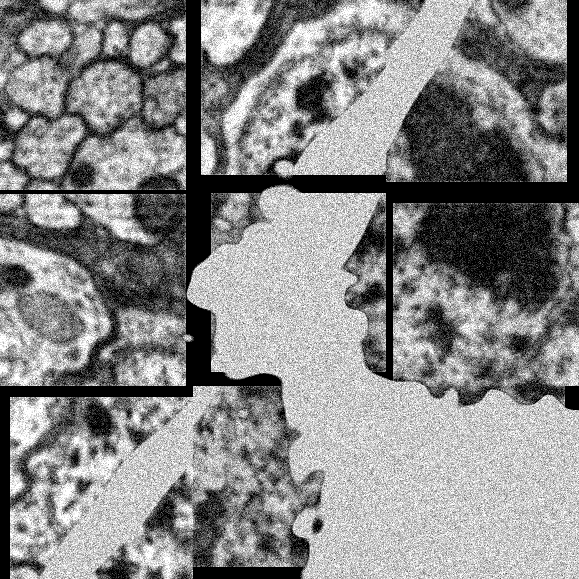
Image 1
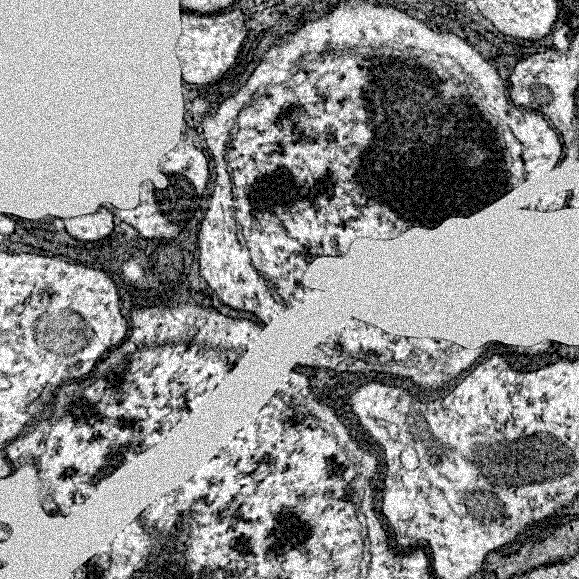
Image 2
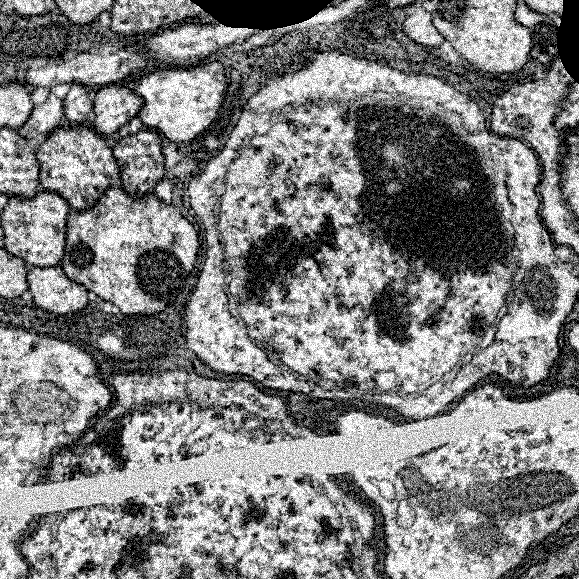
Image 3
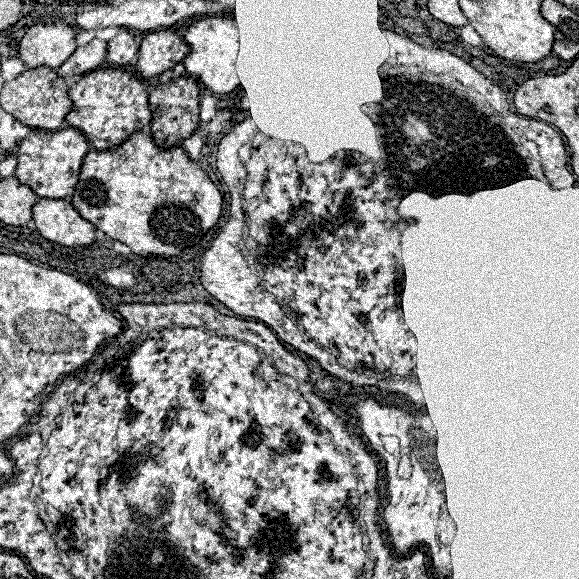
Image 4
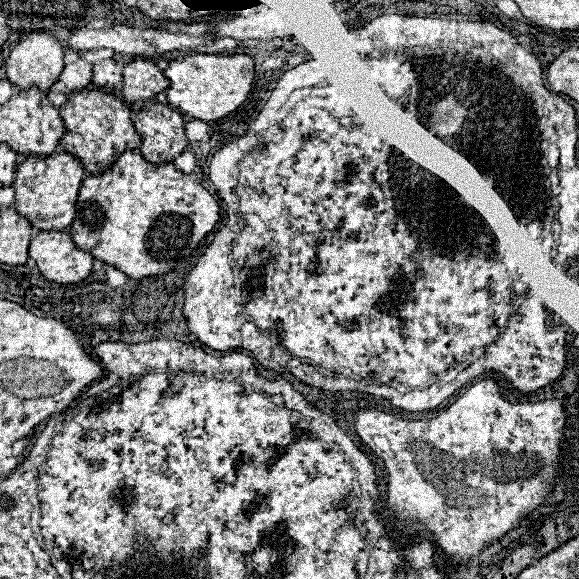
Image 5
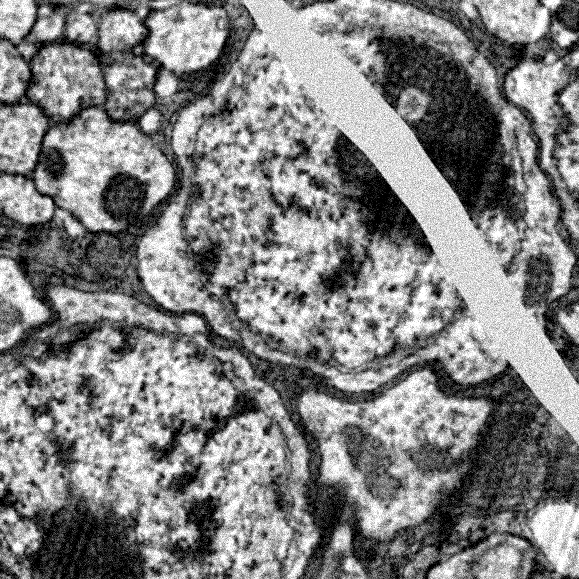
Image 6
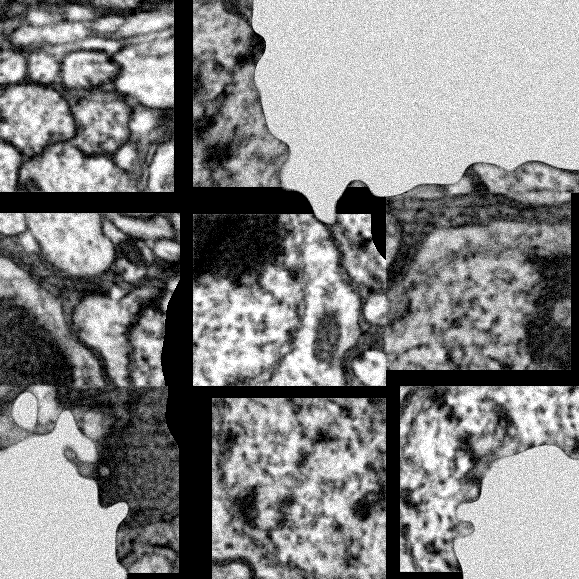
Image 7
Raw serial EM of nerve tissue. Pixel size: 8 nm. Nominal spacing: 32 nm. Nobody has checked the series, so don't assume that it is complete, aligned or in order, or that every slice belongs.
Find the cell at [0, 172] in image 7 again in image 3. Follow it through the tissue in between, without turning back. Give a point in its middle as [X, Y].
[35, 230]

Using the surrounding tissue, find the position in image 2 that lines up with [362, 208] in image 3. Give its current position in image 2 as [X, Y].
[364, 166]

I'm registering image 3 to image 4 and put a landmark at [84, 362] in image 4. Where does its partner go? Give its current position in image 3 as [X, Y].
[75, 432]

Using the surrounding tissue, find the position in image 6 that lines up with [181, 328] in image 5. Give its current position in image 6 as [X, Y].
[137, 286]

